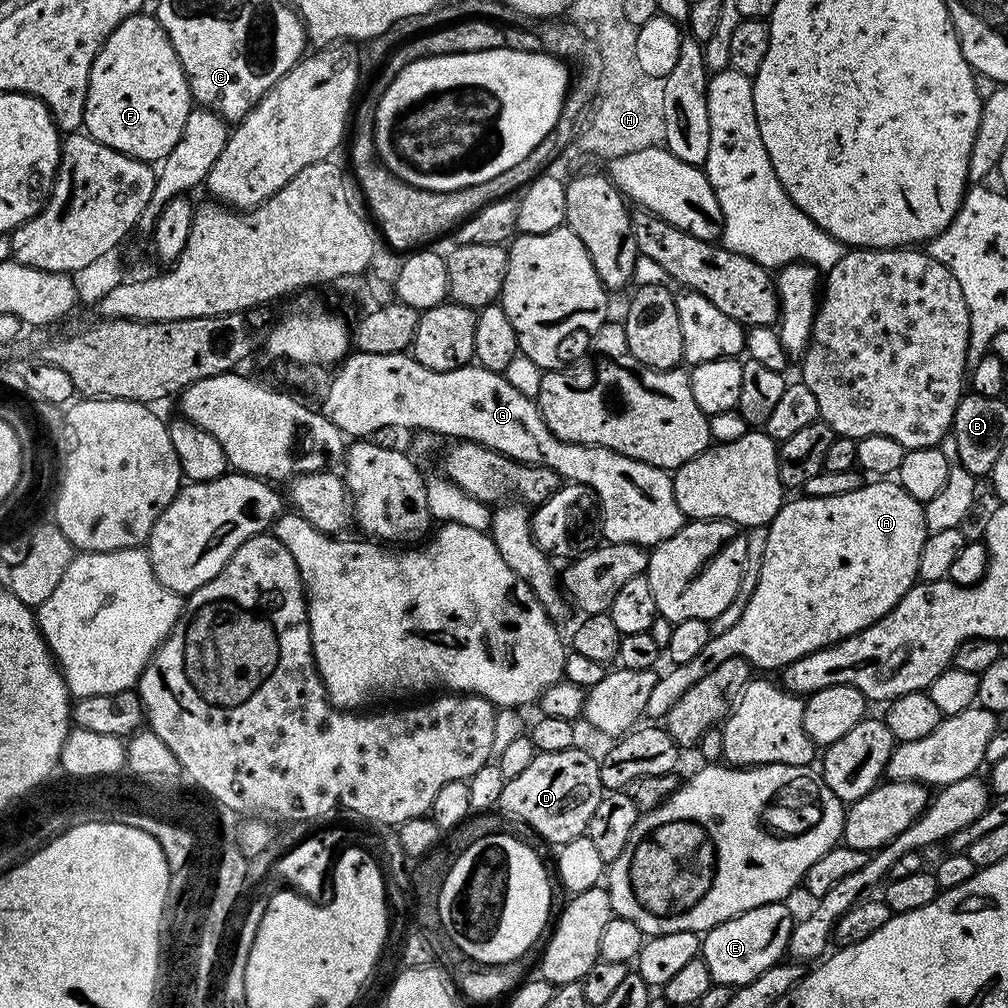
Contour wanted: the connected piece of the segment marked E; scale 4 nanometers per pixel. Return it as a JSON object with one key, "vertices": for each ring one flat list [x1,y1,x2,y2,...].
{"vertices":[[787,903,763,904,754,910,746,910,710,931,703,933,700,956,710,966,713,984,739,986,754,982,758,974,770,970,770,966,785,959,794,927,794,915]]}

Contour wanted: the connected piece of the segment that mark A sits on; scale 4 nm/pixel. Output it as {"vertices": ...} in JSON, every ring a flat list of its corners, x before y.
{"vertices":[[868,482,850,494,838,494,834,498,814,498,801,495,800,500,789,499,767,525,766,554,762,554,762,570,758,574,758,586,742,610,742,618,730,626,728,632,713,635,707,646,685,664,672,664,665,676,656,681,654,690,644,707,644,716,662,718,701,678,710,670,722,666,730,658,740,656,753,669,779,670,790,662,814,650,845,640,848,636,866,630,878,618,890,614,894,606,918,580,918,558,922,558,922,546,928,537,924,521,924,506,910,498,906,490,896,482]]}

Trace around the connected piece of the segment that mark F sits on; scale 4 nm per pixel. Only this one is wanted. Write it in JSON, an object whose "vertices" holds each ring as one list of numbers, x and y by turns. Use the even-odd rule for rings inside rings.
{"vertices":[[155,15,126,18,112,31,90,66,83,131,102,146,136,160,163,162,178,146,194,107,178,54]]}

